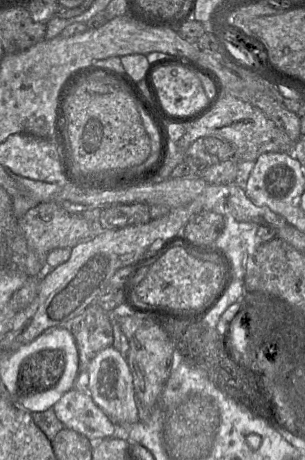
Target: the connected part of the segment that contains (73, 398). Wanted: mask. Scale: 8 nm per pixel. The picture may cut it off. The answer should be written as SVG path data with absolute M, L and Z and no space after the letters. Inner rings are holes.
M72 389L53 406L66 428L91 440L112 438L115 422L94 402L90 393Z

